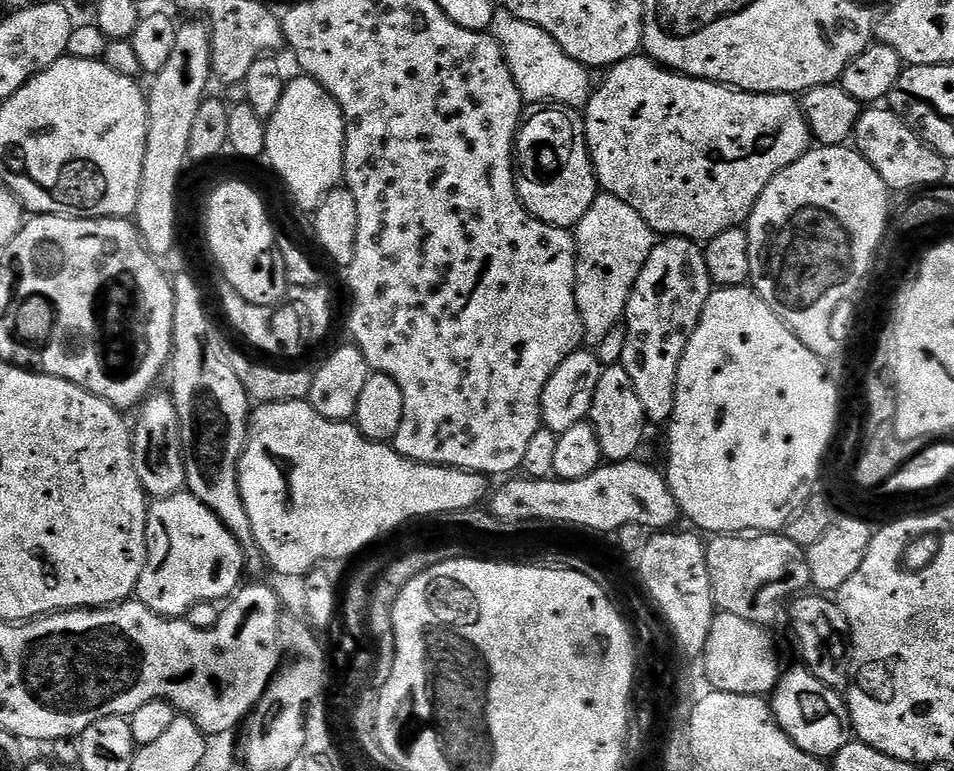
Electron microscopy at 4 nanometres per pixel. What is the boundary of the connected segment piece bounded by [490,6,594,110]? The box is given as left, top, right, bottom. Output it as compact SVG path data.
M500 6L492 19L490 34L502 50L504 63L508 65L510 74L518 86L521 101L528 103L529 100L530 103L536 104L532 106L563 106L573 110L583 109L587 105L588 97L594 92L594 83L592 84L591 78L588 77L591 76L589 69L574 62L574 58L570 58L570 54L566 54L566 50L562 50L562 46L558 46L558 42L554 42L550 34L546 34L546 30L530 22L522 22L522 18L510 14L507 8Z

